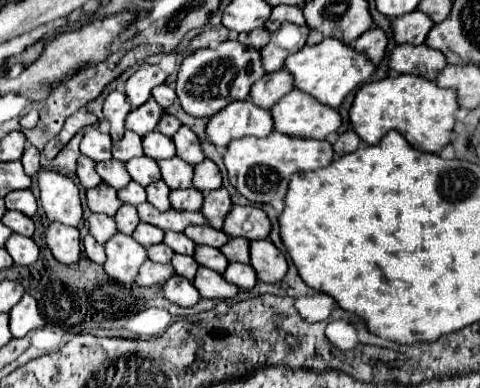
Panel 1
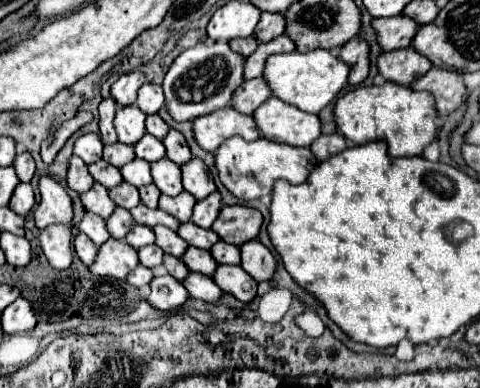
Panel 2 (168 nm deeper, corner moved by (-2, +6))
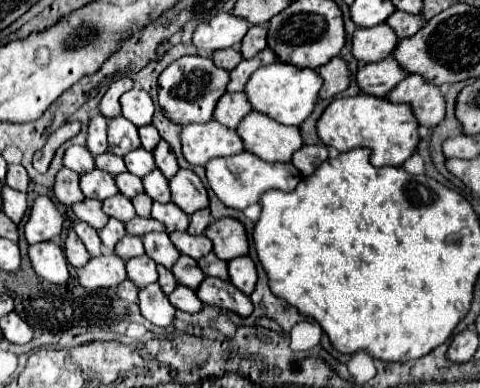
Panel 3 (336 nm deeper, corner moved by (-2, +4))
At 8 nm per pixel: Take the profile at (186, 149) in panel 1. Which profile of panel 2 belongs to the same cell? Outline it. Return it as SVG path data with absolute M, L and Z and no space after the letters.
M171 129L167 133L167 137L163 139L163 145L167 149L167 157L171 161L175 161L177 165L183 165L183 163L187 163L193 157L191 149L187 145L187 139L183 139L183 133L179 133L175 129Z

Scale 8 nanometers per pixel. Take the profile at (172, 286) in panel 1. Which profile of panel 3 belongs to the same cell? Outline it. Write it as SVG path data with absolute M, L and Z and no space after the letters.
M151 283L149 287L141 289L139 291L139 309L141 309L141 315L157 325L157 327L167 327L173 323L173 317L175 317L175 307L171 307L169 299L163 295L159 283Z

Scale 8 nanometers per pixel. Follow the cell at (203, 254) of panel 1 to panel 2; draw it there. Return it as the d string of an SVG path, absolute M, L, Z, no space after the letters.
M189 247L187 253L181 257L185 261L185 265L191 269L191 271L199 271L203 275L213 275L215 269L217 269L217 261L211 257L209 251L205 249L195 249L195 247Z

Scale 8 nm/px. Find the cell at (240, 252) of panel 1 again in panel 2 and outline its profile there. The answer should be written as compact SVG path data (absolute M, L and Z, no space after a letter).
M217 241L211 247L211 255L221 265L223 263L227 263L227 265L239 265L239 247L237 245L227 245L225 241Z

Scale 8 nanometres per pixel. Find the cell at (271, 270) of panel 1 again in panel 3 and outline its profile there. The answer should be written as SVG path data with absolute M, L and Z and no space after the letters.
M245 255L245 257L233 259L227 267L229 267L229 281L231 281L231 285L235 285L245 295L251 295L251 291L255 289L255 281L257 281L255 263Z

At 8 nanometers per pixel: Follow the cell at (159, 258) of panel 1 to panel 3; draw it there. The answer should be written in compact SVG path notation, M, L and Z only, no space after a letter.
M147 255L129 259L129 261L125 263L125 269L127 269L127 279L129 279L131 283L135 283L135 287L139 287L139 289L143 289L143 287L147 287L149 283L155 283L155 281L157 281L155 263L153 263L151 259L147 259Z

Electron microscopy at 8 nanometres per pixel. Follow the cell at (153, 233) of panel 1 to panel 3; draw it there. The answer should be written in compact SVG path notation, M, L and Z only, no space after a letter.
M125 235L117 245L115 245L115 255L119 255L121 259L131 259L131 257L139 257L143 255L143 243L141 237L133 237L133 235Z

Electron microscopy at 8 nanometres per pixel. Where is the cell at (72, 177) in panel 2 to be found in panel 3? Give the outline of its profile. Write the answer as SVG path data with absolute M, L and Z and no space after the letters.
M61 169L55 175L55 185L53 185L53 195L57 197L59 203L63 203L65 207L71 207L73 203L83 201L83 193L79 189L79 175L75 171L69 169Z

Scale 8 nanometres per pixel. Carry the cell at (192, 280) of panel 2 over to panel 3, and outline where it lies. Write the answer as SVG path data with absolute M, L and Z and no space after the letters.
M177 287L167 299L175 309L181 309L185 313L197 313L203 309L203 303L195 297L195 291L191 291L189 287Z

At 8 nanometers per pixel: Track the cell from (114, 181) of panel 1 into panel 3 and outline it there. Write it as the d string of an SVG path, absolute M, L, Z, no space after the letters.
M93 169L91 173L81 175L81 191L87 199L97 199L97 201L105 201L105 199L113 197L115 193L119 193L115 189L113 177L99 169Z

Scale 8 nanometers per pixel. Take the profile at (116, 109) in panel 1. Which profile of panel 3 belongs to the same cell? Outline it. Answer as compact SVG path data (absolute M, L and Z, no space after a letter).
M99 113L89 119L87 149L91 151L91 155L99 155L107 151L107 119Z

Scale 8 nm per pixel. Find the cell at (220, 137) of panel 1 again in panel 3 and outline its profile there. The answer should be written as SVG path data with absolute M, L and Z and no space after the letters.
M217 121L203 125L187 125L179 133L183 157L189 165L205 167L213 157L229 157L243 151L243 143L233 129L223 127Z

